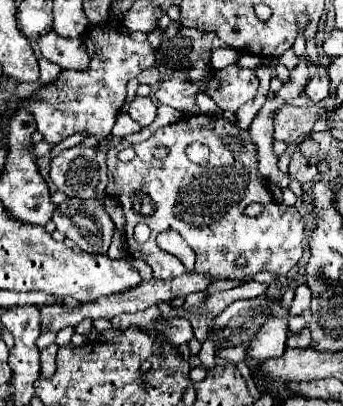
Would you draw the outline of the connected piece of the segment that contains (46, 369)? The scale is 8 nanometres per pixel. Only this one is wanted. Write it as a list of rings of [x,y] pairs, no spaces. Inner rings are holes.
[[[52,343],[46,349],[42,349],[40,355],[40,363],[42,363],[42,377],[50,377],[56,371],[56,353],[58,353],[58,345]]]

